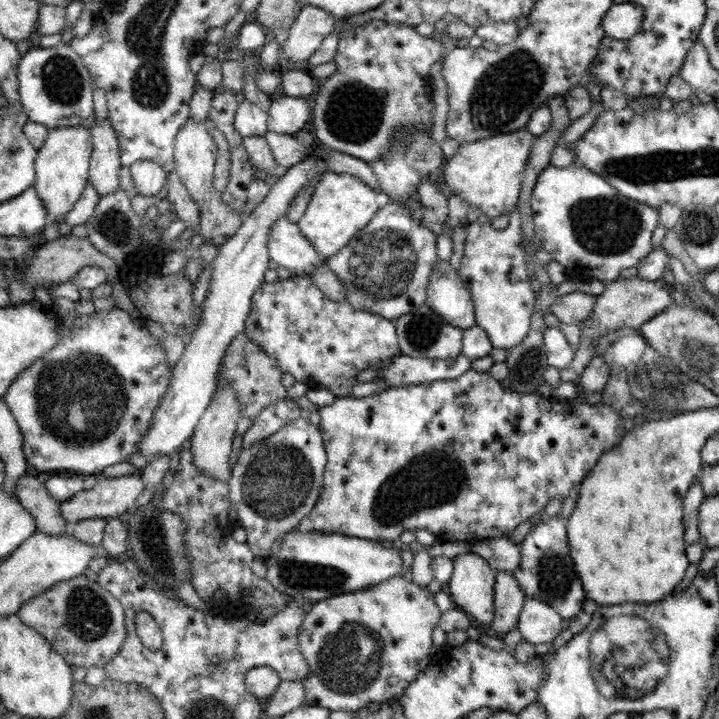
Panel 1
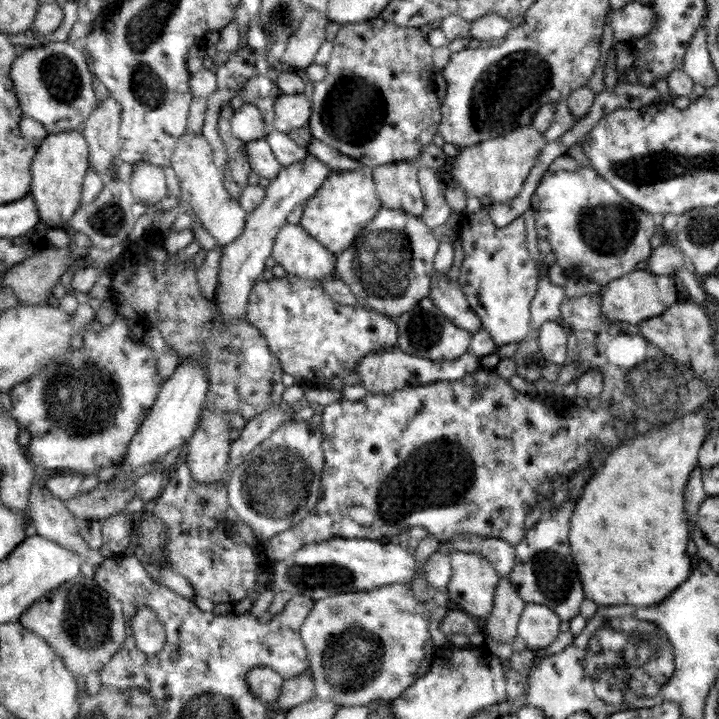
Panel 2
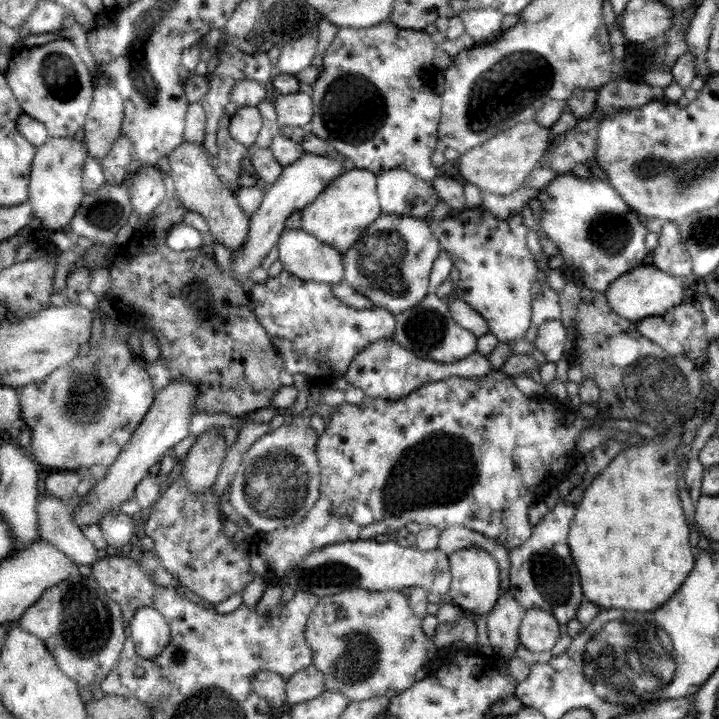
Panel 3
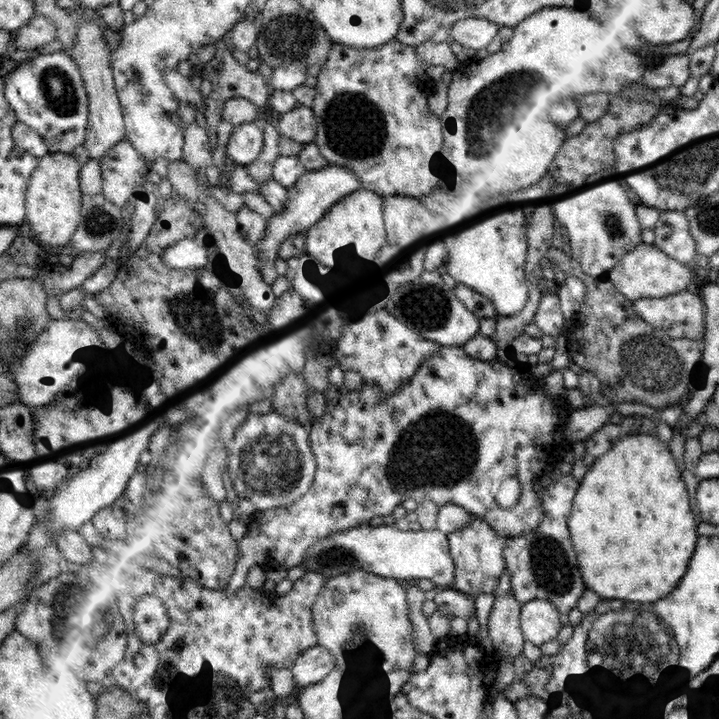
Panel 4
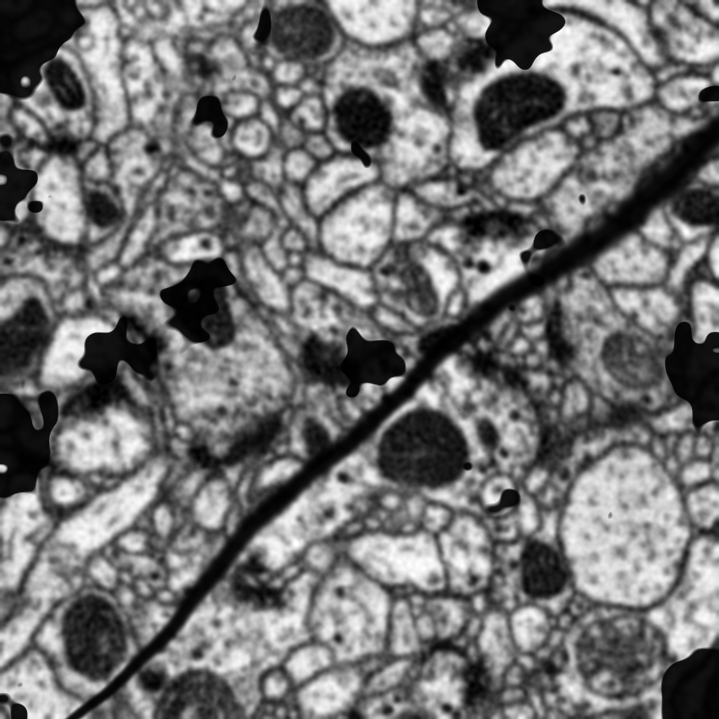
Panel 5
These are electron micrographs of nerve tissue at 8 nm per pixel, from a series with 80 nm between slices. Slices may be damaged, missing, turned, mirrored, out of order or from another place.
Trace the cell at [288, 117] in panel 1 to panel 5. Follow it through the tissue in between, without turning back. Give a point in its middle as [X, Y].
[310, 117]

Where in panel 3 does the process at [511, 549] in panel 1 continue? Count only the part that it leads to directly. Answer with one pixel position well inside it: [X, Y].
[453, 539]

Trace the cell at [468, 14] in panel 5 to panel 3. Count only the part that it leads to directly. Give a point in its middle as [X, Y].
[481, 25]

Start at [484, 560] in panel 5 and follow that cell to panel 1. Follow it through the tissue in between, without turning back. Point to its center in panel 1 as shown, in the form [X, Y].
[472, 590]

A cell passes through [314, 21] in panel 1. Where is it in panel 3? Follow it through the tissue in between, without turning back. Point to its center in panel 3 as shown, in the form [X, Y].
[295, 58]

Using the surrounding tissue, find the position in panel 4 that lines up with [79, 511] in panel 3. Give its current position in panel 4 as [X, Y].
[68, 505]

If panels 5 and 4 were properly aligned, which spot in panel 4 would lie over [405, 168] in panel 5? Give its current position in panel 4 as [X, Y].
[395, 176]

